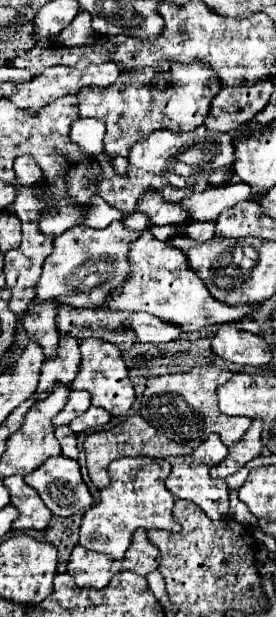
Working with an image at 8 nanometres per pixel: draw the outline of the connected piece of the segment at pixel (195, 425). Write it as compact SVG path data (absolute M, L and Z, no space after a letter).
M204 366L204 368L192 368L190 372L182 374L166 374L150 378L142 396L142 408L140 414L150 422L156 430L162 430L170 440L174 442L202 442L212 432L216 432L222 442L230 448L236 444L244 432L250 428L252 418L230 418L218 410L218 398L216 388L232 378L230 370L220 370L216 366Z

